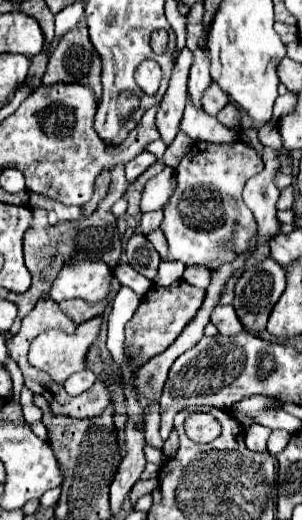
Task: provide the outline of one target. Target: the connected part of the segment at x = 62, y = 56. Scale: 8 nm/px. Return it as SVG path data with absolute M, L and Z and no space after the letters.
M87 25L67 31L51 59L43 83L81 83L93 89L95 101L101 103L101 59L89 39Z

